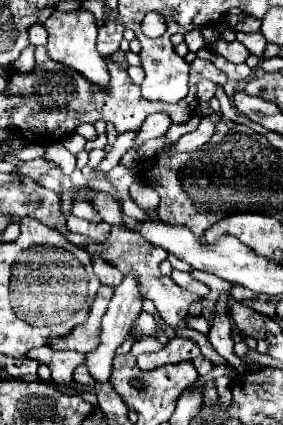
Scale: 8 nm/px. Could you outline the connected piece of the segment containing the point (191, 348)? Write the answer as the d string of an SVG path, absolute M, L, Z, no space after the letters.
M174 337L170 339L170 343L160 349L154 355L138 355L136 363L140 369L150 371L162 365L170 365L170 363L182 363L182 361L192 361L194 357L200 355L200 349L194 341L184 339L184 337Z

